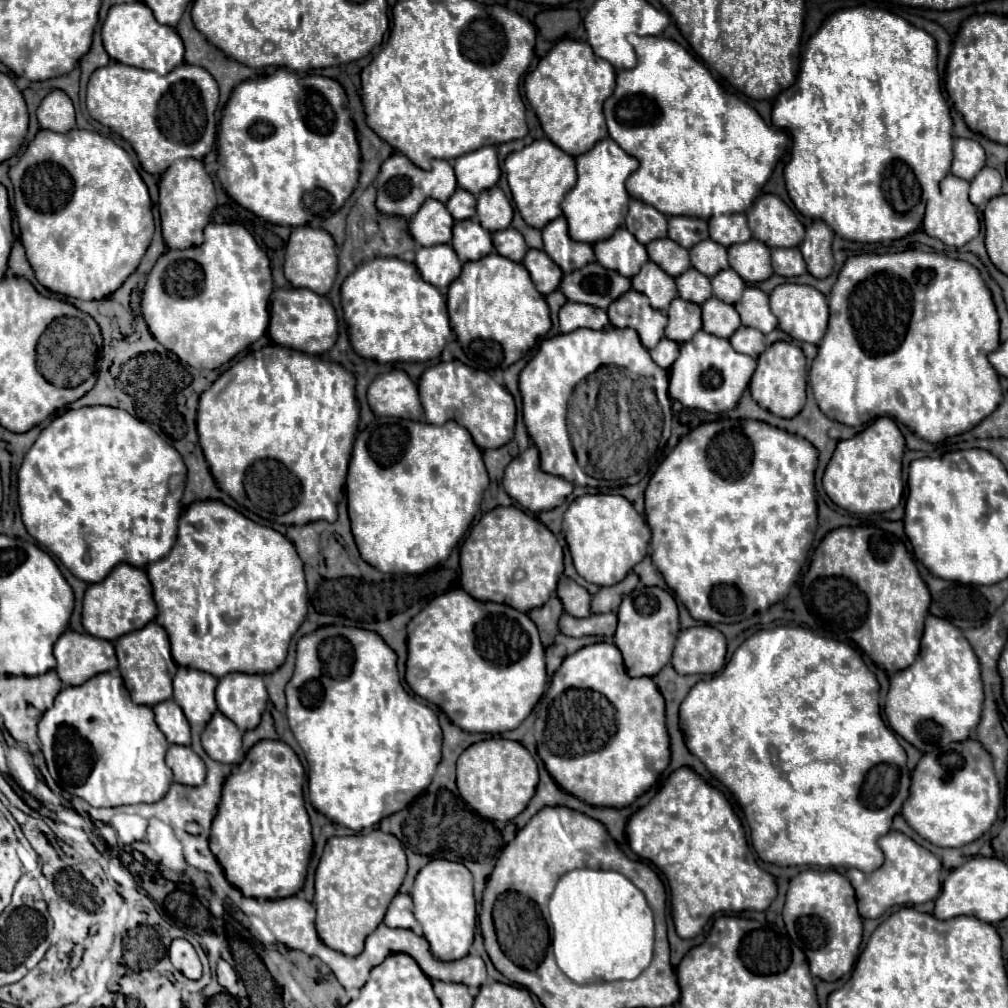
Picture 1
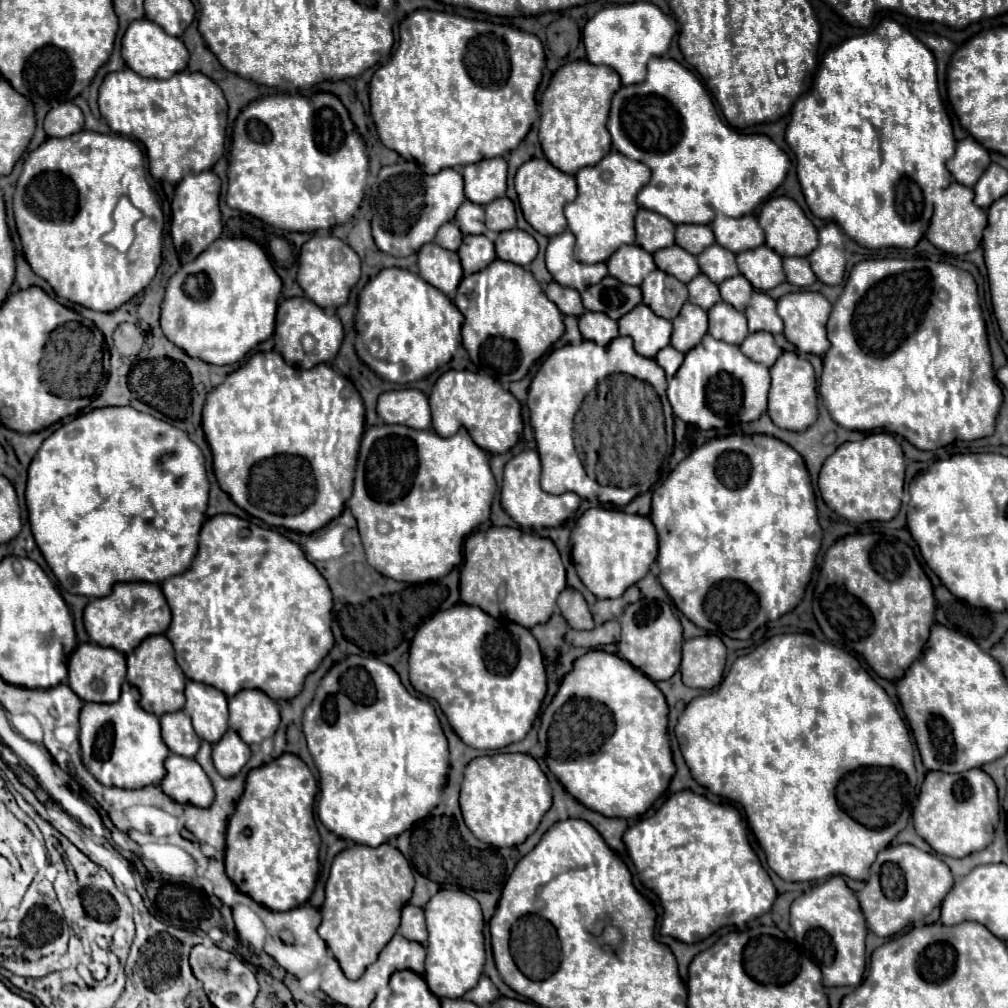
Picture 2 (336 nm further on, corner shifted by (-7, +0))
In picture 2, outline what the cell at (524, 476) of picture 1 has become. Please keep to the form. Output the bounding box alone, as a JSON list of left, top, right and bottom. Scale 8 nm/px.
[502,451,580,527]

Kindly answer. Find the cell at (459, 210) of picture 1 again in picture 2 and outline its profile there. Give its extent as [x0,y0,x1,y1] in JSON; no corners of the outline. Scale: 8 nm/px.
[454,201,488,235]

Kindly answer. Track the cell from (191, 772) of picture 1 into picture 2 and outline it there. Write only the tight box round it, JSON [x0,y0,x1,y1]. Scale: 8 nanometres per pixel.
[160,753,214,807]

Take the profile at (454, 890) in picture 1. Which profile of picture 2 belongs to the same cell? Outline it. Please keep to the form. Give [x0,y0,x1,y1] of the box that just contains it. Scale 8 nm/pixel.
[424,889,484,997]

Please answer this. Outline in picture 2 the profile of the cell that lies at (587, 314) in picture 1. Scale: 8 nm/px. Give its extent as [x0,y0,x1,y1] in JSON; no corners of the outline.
[578,311,618,345]

